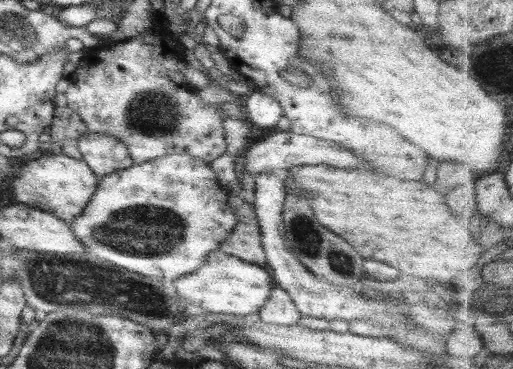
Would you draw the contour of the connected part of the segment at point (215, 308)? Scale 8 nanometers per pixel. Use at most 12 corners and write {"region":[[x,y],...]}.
{"region":[[219,250],[173,281],[179,300],[236,317],[263,307],[264,266]]}

